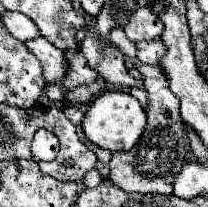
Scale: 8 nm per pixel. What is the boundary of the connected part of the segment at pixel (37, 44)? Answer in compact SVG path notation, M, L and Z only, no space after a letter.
M37 37L33 41L27 41L25 45L41 61L45 81L51 85L61 83L61 79L65 77L65 71L69 69L69 61L65 59L65 53L53 47L49 41L45 41L45 37Z

